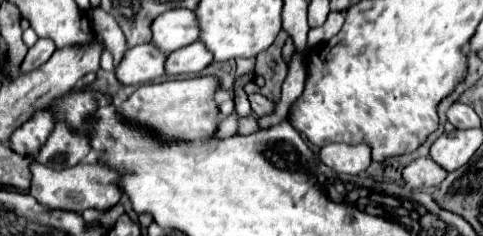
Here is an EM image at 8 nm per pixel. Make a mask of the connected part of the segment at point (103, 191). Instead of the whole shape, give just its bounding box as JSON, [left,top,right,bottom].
[30,162,122,212]

